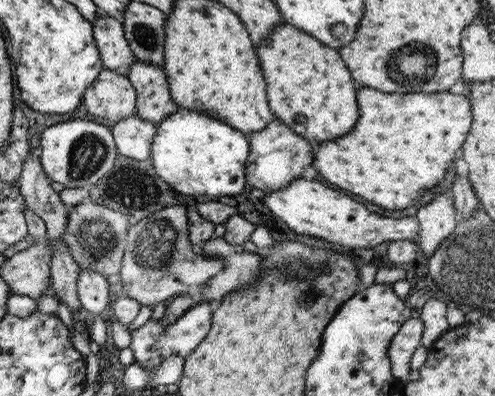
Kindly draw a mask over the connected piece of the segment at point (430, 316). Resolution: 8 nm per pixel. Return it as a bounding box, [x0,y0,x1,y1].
[419,299,448,348]

